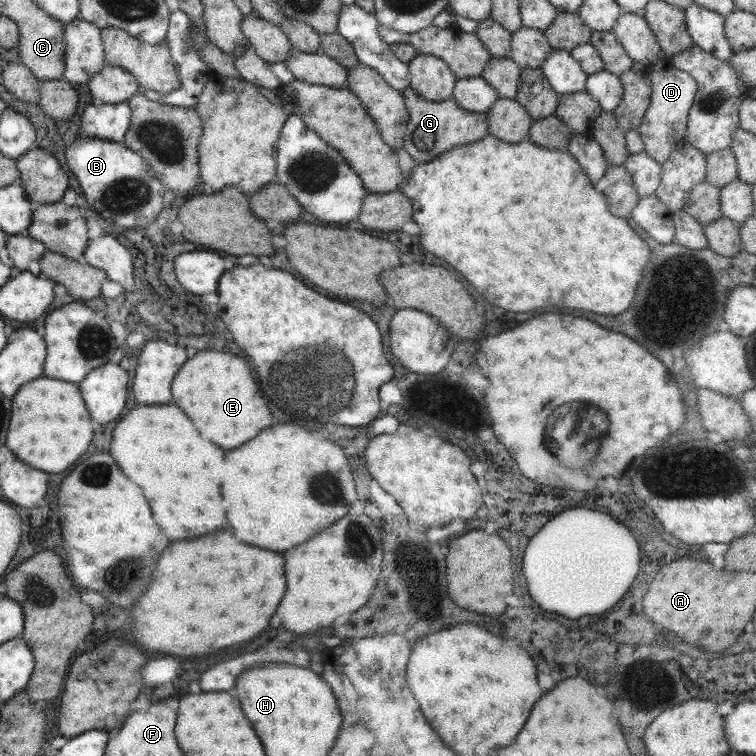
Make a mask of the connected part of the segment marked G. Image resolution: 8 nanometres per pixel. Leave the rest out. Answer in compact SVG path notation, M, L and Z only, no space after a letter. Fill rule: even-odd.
M409 87L404 88L400 93L409 116L402 148L409 153L415 164L425 163L455 145L469 144L488 134L485 113L463 110L453 98L431 102L420 97Z

